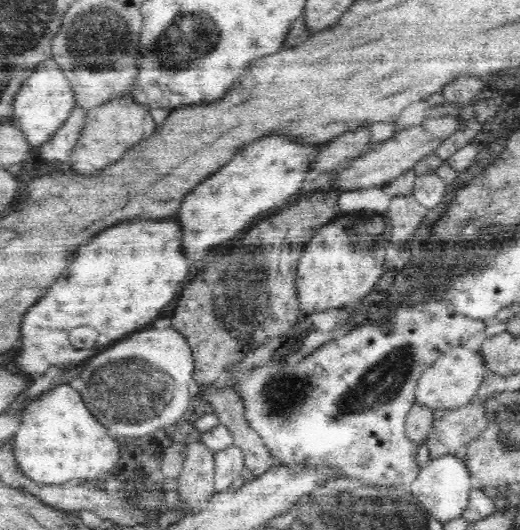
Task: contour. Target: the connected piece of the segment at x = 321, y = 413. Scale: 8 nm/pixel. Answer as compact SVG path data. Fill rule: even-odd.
M428 302L423 304L415 304L415 306L399 306L391 318L373 324L361 324L357 328L353 328L351 332L343 334L341 338L330 336L326 339L325 344L317 348L315 352L304 356L301 362L297 364L283 364L279 362L277 366L261 366L255 368L245 381L239 382L234 387L239 399L245 405L245 417L247 417L248 425L255 429L259 436L263 439L272 457L276 459L276 464L298 464L299 466L306 466L307 469L319 469L321 466L328 466L329 469L339 469L339 473L347 478L355 478L361 482L367 482L375 485L383 485L383 487L407 487L417 479L420 472L419 462L417 461L418 447L413 440L405 435L405 423L411 408L416 405L416 392L418 381L421 379L423 372L426 372L441 356L443 353L448 352L450 349L462 346L472 336L482 334L485 331L486 325L483 320L477 320L463 316L455 312L448 304L444 302Z

